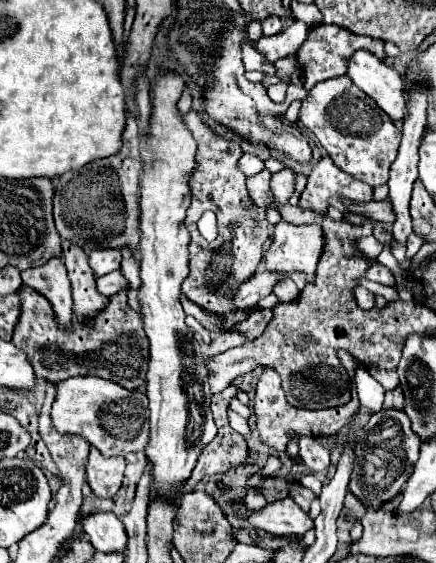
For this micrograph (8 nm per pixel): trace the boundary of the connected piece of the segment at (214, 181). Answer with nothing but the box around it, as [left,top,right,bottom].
[182,110,270,312]

